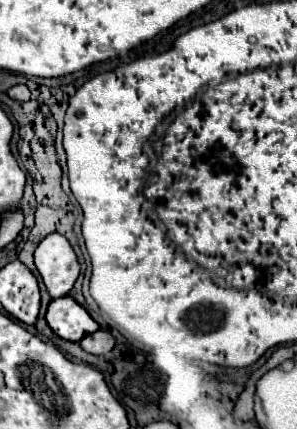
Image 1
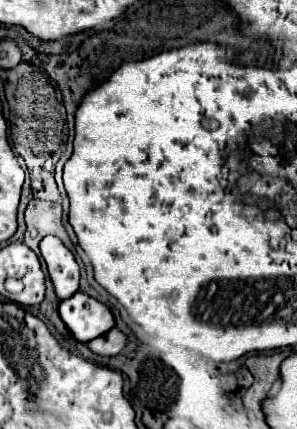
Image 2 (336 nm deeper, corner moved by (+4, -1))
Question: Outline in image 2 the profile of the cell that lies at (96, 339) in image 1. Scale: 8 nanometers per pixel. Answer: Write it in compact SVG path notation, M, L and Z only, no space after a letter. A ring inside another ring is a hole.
M111 329L109 333L105 333L103 337L97 337L93 341L89 341L89 349L97 355L105 355L105 357L111 357L111 355L117 355L123 351L127 343L127 335L121 333L119 329Z

